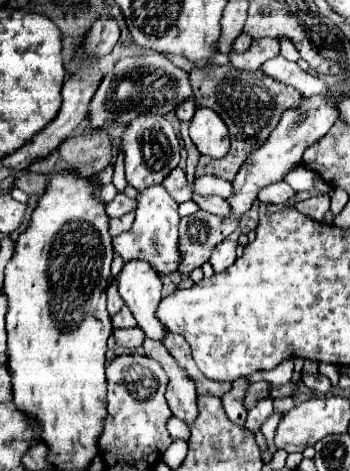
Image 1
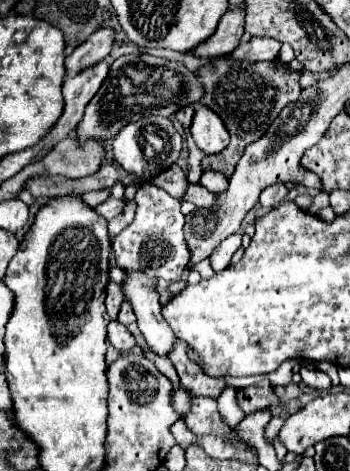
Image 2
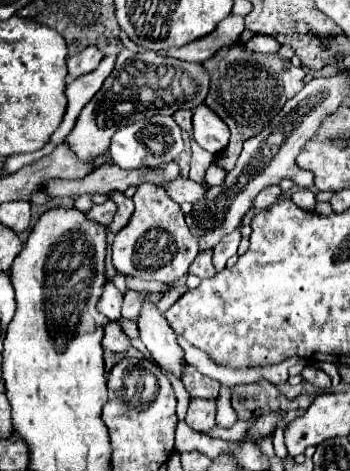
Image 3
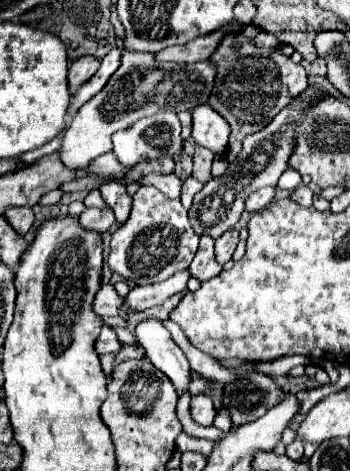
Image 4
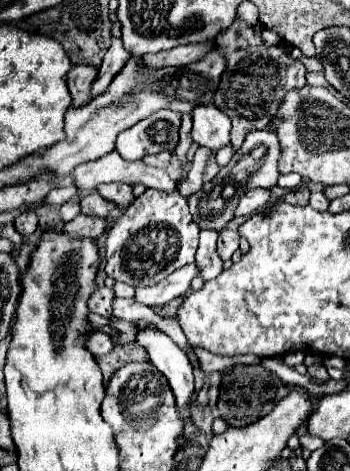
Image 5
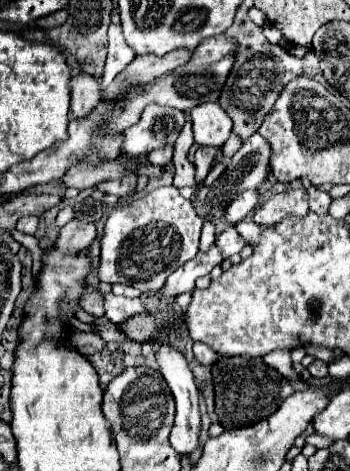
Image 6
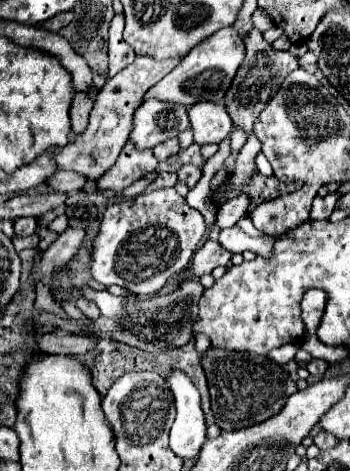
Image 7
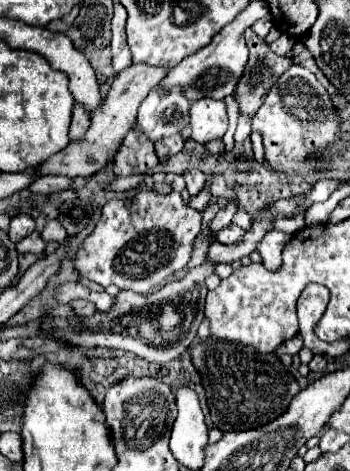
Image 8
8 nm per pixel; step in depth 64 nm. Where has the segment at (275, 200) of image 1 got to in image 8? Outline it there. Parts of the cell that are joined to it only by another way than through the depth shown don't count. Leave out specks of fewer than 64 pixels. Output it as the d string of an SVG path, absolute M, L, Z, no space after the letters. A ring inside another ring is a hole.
M228 200L228 202L226 202L226 206L224 206L224 208L220 208L220 210L218 210L218 214L214 216L214 220L210 222L212 232L218 232L218 230L222 230L222 228L230 226L230 222L232 222L232 218L234 218L236 210L238 210L236 200Z

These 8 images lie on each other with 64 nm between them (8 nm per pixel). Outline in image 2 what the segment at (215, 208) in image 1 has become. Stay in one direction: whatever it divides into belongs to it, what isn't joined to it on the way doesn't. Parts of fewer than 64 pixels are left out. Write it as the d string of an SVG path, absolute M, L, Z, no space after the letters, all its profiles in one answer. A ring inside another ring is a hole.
M188 184L184 200L196 204L198 208L214 208L216 206L216 196L212 192L208 192L206 188L202 188L200 184Z

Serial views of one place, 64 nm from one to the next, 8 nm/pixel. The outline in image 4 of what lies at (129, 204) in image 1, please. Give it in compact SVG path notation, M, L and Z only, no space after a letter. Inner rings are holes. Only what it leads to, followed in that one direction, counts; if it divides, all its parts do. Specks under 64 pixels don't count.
M110 206L106 208L86 208L80 214L80 220L84 224L84 228L94 228L98 232L106 232L112 224L114 224L114 212Z

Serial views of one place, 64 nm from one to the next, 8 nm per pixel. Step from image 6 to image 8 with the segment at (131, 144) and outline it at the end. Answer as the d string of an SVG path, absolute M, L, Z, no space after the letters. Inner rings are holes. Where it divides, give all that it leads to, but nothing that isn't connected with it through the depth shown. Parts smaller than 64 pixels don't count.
M156 86L138 108L136 132L144 134L150 142L180 134L190 122L188 110L190 102L182 96L178 88L160 90Z

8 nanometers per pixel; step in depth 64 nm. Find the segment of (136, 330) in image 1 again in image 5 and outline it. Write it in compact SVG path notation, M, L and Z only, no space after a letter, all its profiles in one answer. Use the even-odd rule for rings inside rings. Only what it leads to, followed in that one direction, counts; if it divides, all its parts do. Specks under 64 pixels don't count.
M94 332L88 336L88 350L98 356L98 354L108 354L114 348L112 336L106 332Z

